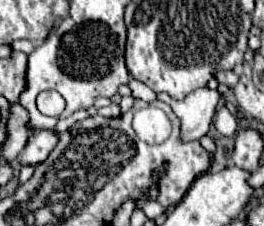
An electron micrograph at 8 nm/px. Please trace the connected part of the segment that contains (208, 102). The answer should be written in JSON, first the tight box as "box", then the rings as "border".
{"box":[157,87,219,141],"border":[[[203,87],[187,95],[183,101],[175,101],[167,93],[157,95],[159,101],[167,103],[181,121],[181,141],[199,141],[207,135],[215,107],[219,103],[219,93],[215,89]]]}

